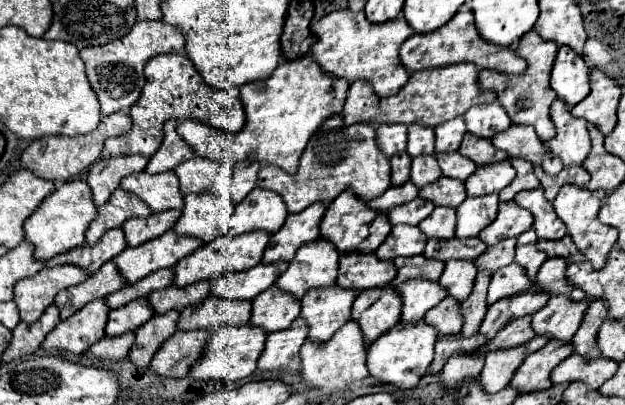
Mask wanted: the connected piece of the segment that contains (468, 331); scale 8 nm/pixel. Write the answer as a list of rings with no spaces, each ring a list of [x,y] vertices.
[[[488,270],[478,272],[472,294],[462,302],[462,312],[464,312],[464,328],[462,328],[462,332],[464,332],[464,336],[476,334],[482,320],[484,320],[484,316],[486,316],[486,310],[488,310],[486,292],[488,292],[490,278],[492,278],[492,272],[488,272]]]

